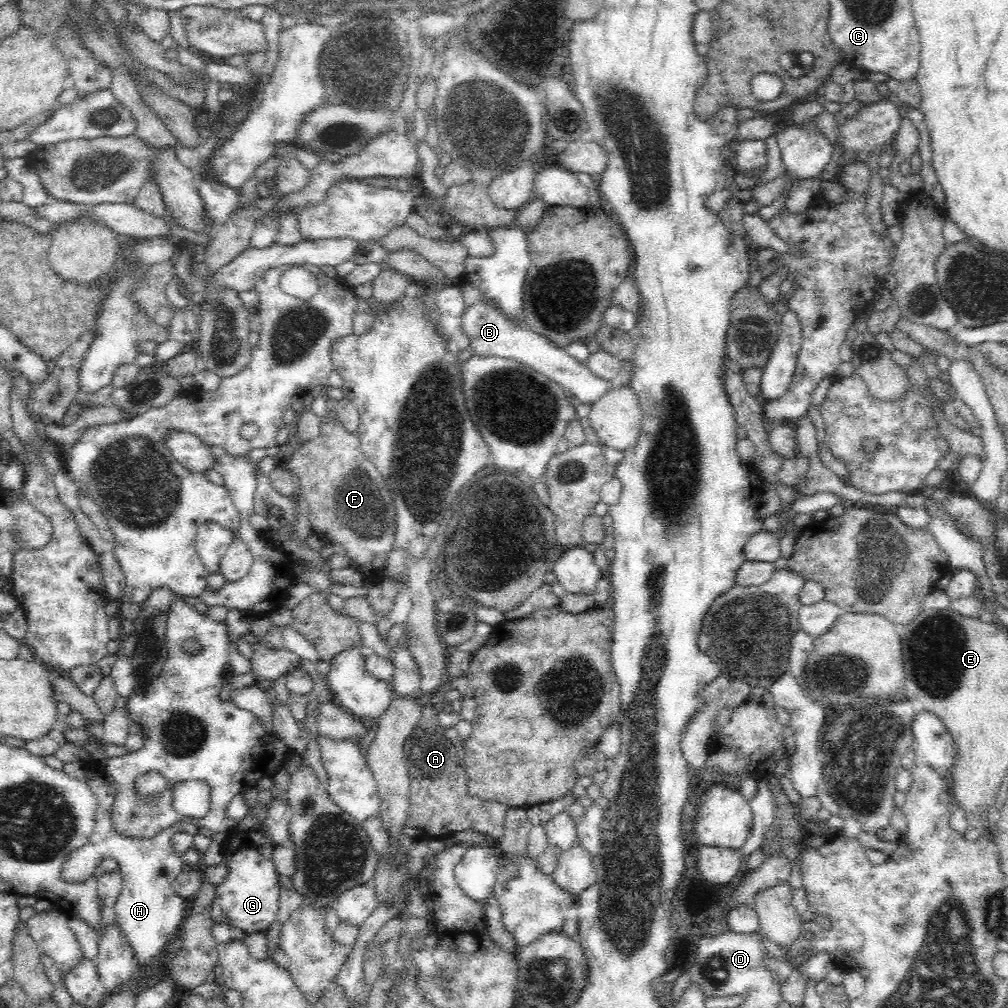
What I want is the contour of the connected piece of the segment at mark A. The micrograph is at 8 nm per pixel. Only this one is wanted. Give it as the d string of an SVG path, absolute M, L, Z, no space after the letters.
M424 704L420 723L408 735L407 742L404 743L404 752L406 753L411 780L409 798L411 805L404 830L405 836L411 840L431 840L439 834L456 833L470 828L470 830L487 835L494 842L504 834L505 816L510 810L510 806L504 803L482 800L472 796L467 791L466 775L461 765L459 753L456 751L456 747L452 745L452 741L446 738L444 731L440 726L437 708L430 704Z

